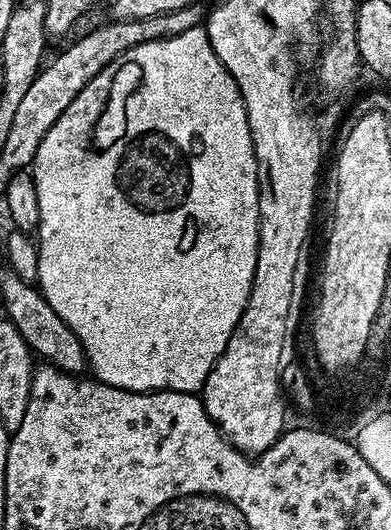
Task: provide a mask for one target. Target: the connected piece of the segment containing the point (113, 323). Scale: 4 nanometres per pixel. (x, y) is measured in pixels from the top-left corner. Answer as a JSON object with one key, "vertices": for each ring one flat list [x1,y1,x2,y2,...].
{"vertices":[[199,26,192,30,184,30,175,36,167,36,160,40,149,40,143,44,138,44,135,48,129,48,123,56,117,56,104,70,100,70,100,74,96,74,96,78,92,78,92,82,88,82,88,86,84,86,84,90,80,90,80,94,74,99,72,106,68,106,68,110,64,110,64,114,60,114,56,126,52,126,52,130,48,130,44,142,40,142,40,150,32,165,32,175,36,194,40,198,40,222,36,229,36,243,38,245,38,278,36,284,44,299,48,302,48,306,52,306,52,310,56,310,56,314,60,314,60,318,64,318,66,325,74,331,76,338,80,338,92,372,94,368,93,375,103,384,127,388,133,392,165,390,168,392,201,393,212,366,220,358,220,354,224,354,224,350,228,346,228,338,232,338,232,330,236,330,236,322,240,322,240,314,244,314,244,306,248,302,248,294,256,270,256,254,258,253,258,163,254,157,252,134,248,130,248,114,244,106,244,98,240,94,232,74,228,74,228,70,222,65,220,58,216,58,216,50,212,50,205,27]]}

